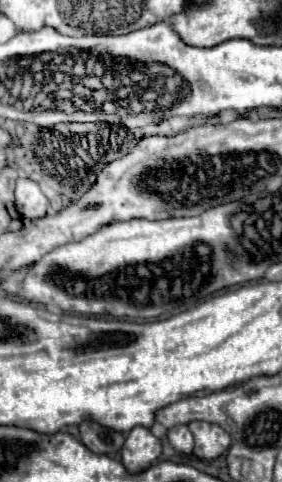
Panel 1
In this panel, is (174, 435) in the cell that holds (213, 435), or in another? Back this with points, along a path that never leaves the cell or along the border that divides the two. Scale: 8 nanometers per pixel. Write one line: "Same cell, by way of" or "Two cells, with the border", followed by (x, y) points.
Two cells, with the border (188, 425), (189, 430), (193, 433), (194, 436), (194, 448), (191, 453), (191, 456)

